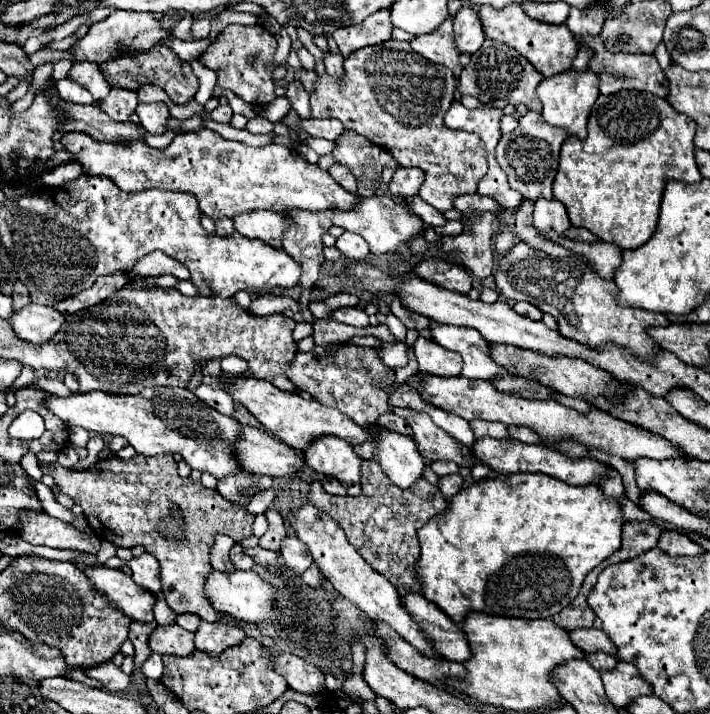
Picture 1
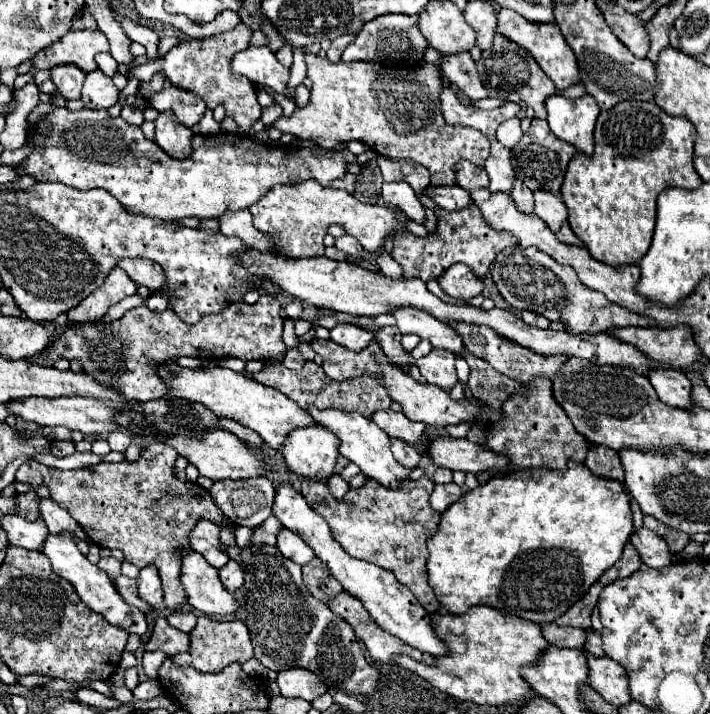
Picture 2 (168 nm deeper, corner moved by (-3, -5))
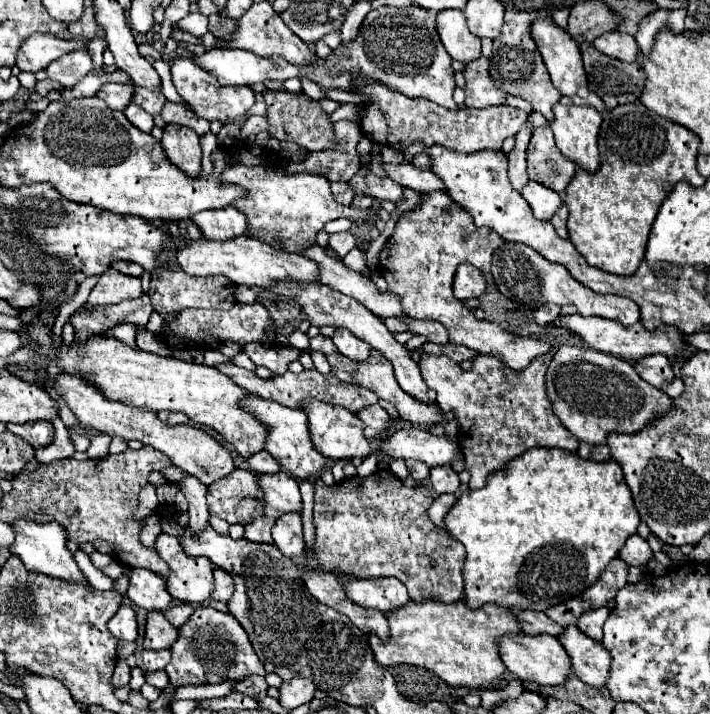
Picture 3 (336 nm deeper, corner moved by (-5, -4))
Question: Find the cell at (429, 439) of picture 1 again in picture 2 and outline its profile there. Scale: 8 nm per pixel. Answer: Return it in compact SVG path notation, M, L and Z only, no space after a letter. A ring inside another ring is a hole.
M376 411L370 417L390 439L402 439L406 443L418 443L424 437L426 425L410 421L404 413L394 413L394 411Z

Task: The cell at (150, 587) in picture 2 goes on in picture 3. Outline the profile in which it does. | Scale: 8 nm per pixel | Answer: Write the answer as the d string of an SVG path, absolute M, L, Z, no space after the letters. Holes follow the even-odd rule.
M130 568L130 586L126 596L140 608L146 610L166 610L172 602L170 592L166 592L166 580L156 572L146 568Z

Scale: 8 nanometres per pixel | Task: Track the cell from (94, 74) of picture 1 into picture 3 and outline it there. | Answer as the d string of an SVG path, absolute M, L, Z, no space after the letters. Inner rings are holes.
M104 84L100 90L98 90L98 98L104 100L108 104L108 108L112 110L124 110L130 100L132 100L132 94L134 94L134 86L132 84Z

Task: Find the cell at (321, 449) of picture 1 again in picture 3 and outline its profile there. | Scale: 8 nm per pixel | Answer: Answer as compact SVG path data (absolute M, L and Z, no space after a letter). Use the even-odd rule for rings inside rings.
M250 396L250 398L242 400L242 408L252 412L254 416L258 416L270 428L264 448L278 460L278 464L286 472L290 472L292 476L296 476L300 480L308 480L308 478L318 476L328 466L330 460L326 456L322 456L310 440L308 416L302 410L292 410L292 408L282 406L282 404L274 404L272 400L262 400L258 396Z

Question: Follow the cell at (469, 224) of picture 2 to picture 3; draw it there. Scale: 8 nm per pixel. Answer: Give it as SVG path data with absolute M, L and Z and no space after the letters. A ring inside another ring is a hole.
M432 192L422 196L422 204L414 212L406 212L394 234L388 238L380 252L380 274L388 282L388 290L402 298L402 308L412 318L430 318L446 326L452 344L462 344L476 350L478 354L490 354L500 358L512 370L524 370L536 356L550 352L550 342L524 338L502 330L498 324L478 320L452 294L452 278L462 262L470 262L483 274L490 273L492 254L504 240L494 230L478 228L472 216L458 208L446 192Z

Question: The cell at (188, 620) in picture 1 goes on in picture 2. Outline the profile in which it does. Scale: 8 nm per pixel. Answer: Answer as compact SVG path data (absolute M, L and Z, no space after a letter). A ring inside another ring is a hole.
M174 611L166 619L168 619L168 623L172 627L176 627L176 629L180 629L184 633L190 633L192 627L196 625L196 613L192 613L192 611Z

